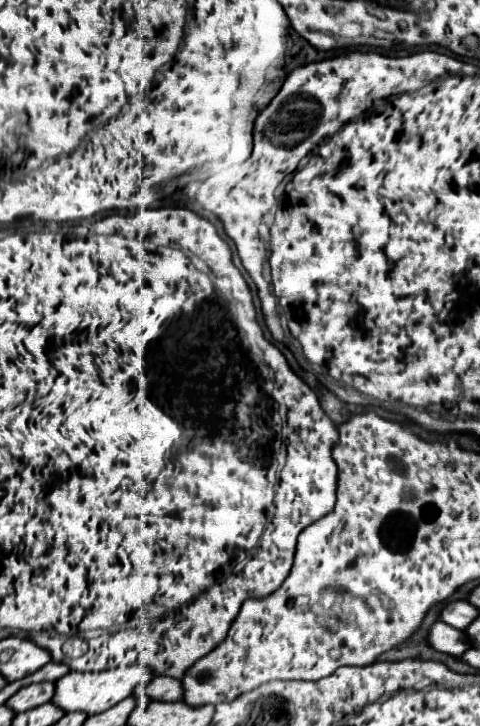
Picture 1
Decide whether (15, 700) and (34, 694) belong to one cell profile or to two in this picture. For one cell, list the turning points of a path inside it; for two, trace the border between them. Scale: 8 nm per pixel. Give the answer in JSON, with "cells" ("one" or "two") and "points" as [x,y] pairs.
{"cells":"one","points":[[27,694]]}

